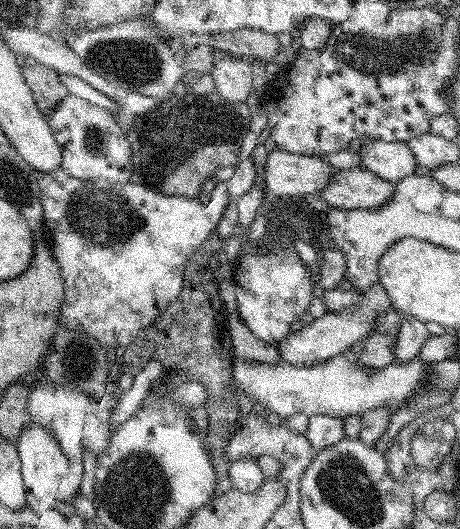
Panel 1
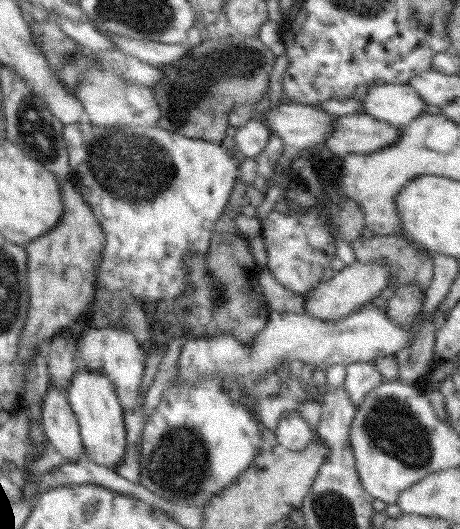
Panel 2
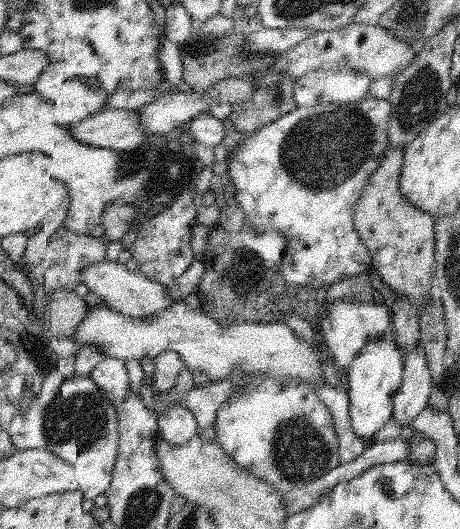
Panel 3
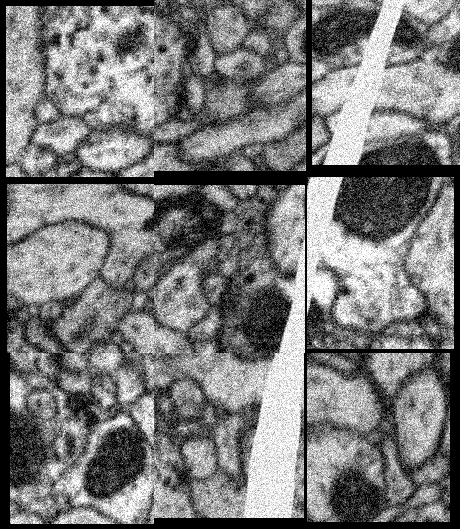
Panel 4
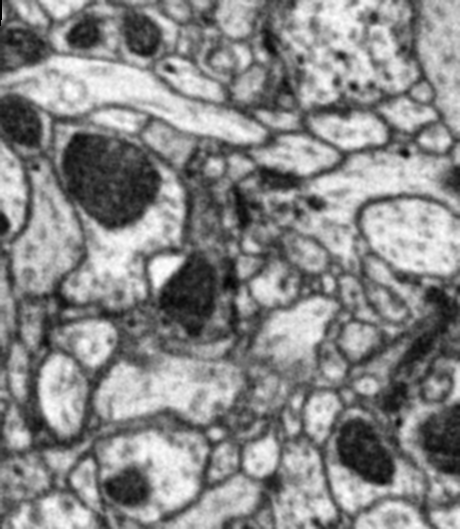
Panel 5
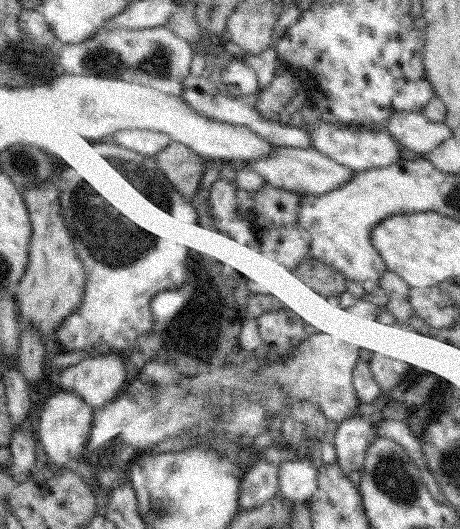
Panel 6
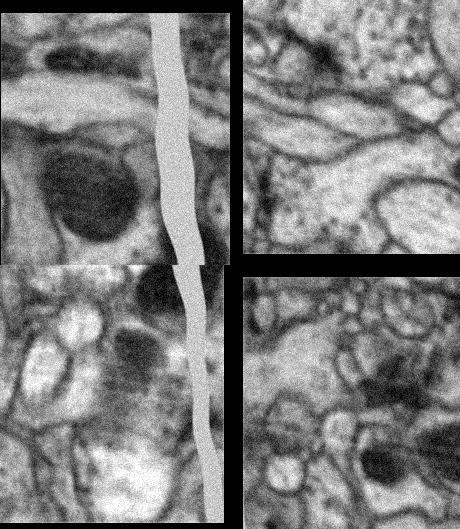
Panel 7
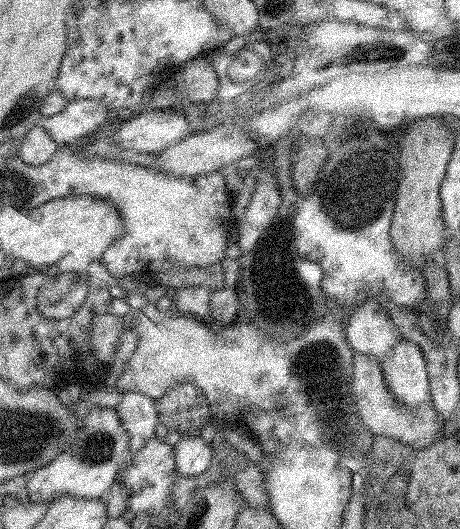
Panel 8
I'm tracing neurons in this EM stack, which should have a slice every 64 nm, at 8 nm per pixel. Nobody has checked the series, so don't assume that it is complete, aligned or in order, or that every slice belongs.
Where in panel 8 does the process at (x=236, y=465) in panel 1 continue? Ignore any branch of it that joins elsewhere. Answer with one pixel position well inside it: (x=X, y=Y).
(x=192, y=455)

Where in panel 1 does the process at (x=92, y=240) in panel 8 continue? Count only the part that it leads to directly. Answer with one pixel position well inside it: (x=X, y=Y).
(x=434, y=285)

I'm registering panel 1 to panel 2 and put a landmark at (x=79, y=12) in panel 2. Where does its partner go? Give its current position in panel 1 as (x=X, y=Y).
(x=67, y=57)

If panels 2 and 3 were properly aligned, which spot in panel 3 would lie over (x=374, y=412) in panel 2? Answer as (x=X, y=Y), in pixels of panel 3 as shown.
(x=98, y=408)

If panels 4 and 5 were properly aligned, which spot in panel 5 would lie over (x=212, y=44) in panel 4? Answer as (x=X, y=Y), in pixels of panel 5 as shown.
(x=249, y=35)

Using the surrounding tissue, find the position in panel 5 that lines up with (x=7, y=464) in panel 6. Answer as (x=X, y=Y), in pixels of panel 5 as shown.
(x=4, y=418)

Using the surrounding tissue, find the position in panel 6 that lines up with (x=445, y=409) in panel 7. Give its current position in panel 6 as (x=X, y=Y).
(x=457, y=425)

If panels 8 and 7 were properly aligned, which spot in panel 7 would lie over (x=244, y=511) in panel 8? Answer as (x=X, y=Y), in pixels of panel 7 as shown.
(x=192, y=512)

